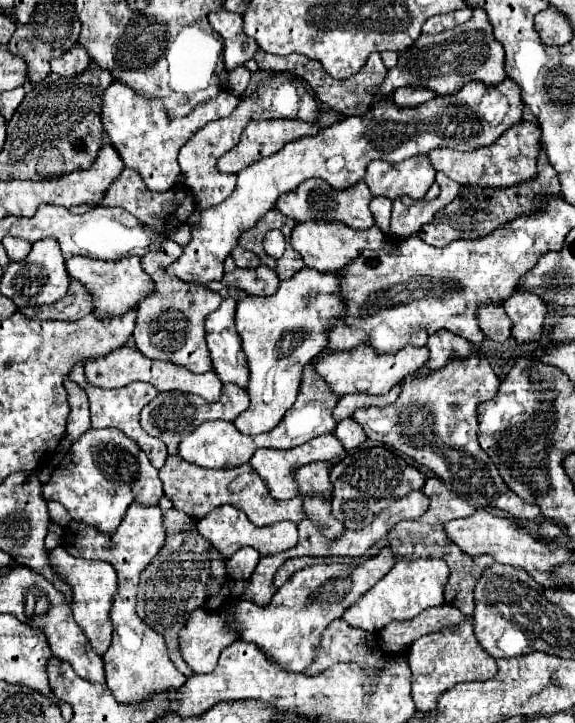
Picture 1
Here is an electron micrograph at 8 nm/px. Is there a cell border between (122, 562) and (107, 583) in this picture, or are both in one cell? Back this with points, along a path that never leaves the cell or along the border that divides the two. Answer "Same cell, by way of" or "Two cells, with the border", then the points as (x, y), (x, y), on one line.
Two cells, with the border (62, 545), (75, 558), (110, 562), (117, 573), (118, 590), (111, 610), (113, 625), (112, 642), (102, 657)

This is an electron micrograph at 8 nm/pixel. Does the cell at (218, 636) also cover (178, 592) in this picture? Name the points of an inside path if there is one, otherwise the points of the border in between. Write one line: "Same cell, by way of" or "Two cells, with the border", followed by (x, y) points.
Two cells, with the border (194, 673), (187, 666), (185, 660), (183, 660), (179, 646), (179, 634), (187, 623), (191, 612), (199, 608), (206, 608)

